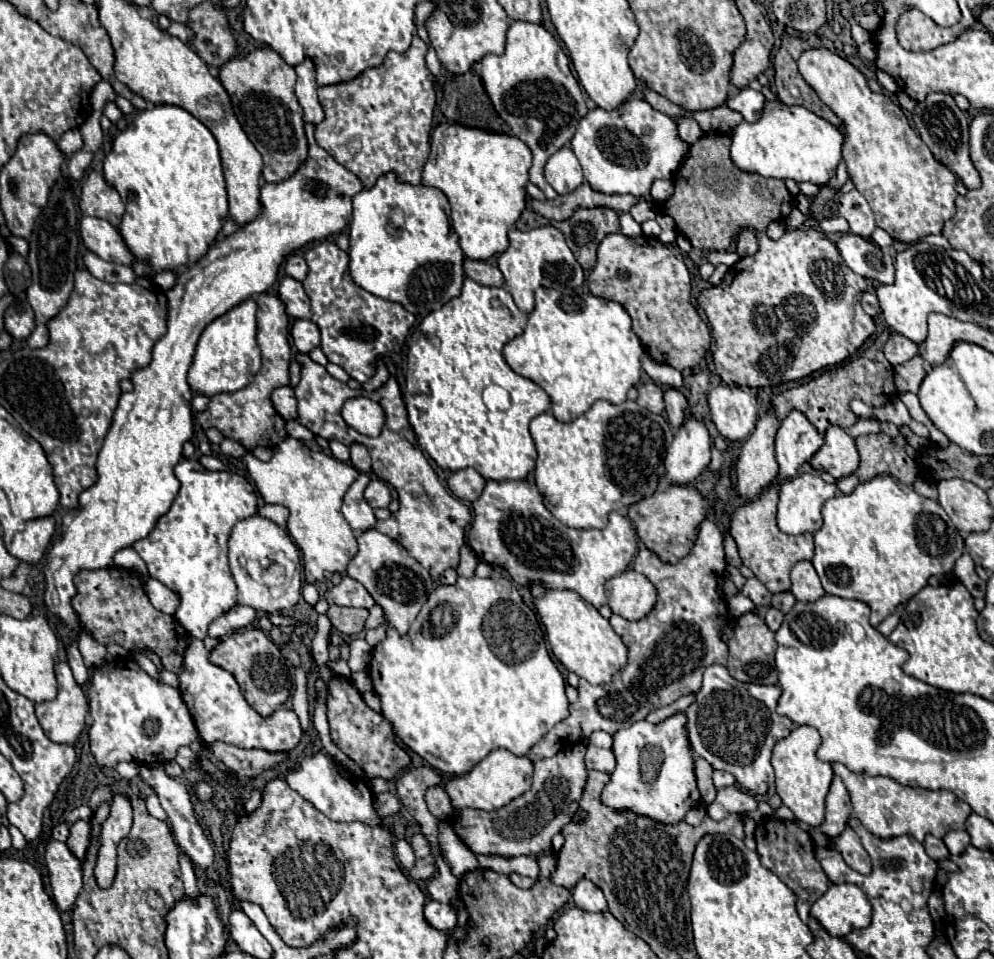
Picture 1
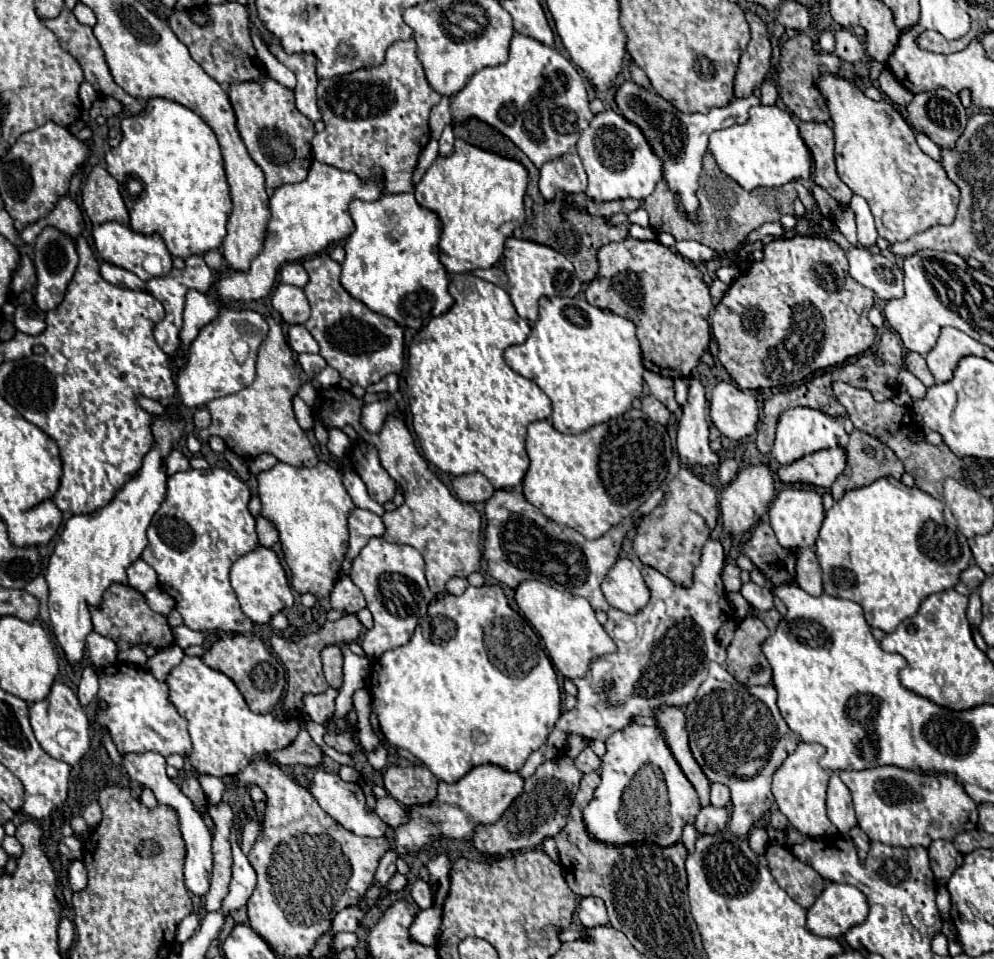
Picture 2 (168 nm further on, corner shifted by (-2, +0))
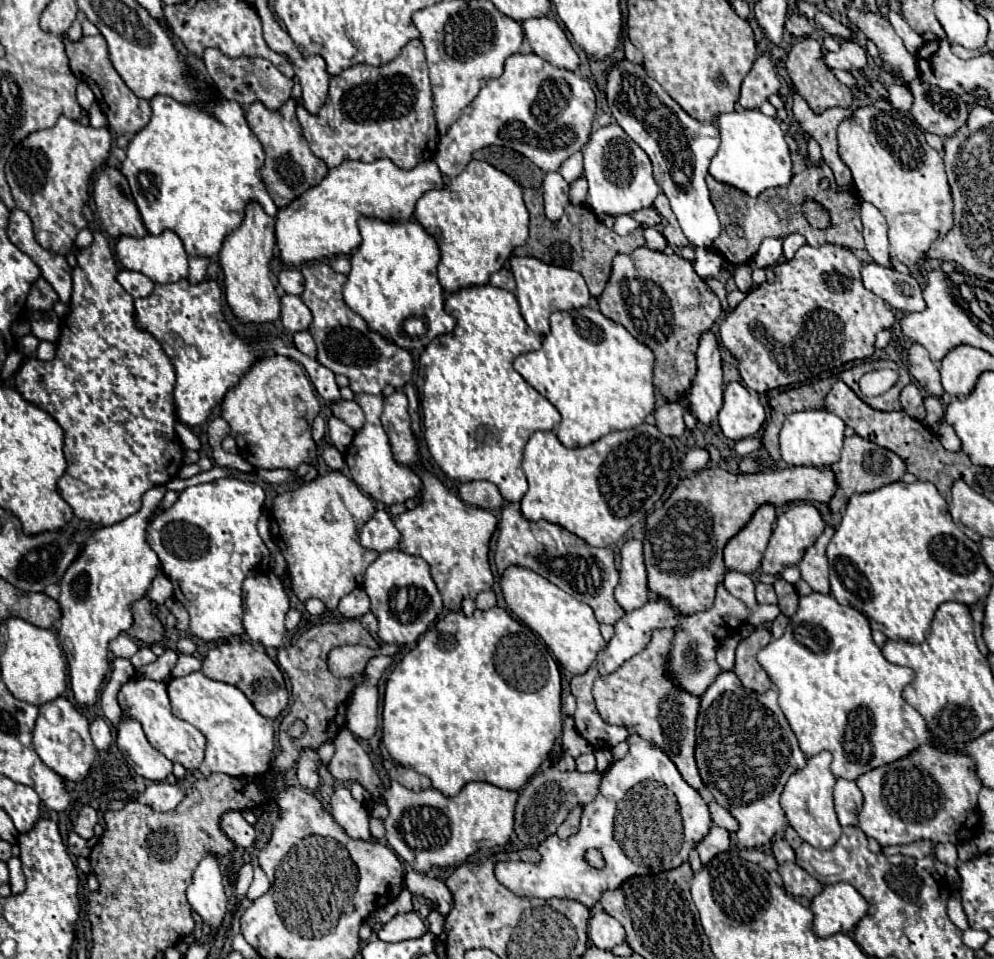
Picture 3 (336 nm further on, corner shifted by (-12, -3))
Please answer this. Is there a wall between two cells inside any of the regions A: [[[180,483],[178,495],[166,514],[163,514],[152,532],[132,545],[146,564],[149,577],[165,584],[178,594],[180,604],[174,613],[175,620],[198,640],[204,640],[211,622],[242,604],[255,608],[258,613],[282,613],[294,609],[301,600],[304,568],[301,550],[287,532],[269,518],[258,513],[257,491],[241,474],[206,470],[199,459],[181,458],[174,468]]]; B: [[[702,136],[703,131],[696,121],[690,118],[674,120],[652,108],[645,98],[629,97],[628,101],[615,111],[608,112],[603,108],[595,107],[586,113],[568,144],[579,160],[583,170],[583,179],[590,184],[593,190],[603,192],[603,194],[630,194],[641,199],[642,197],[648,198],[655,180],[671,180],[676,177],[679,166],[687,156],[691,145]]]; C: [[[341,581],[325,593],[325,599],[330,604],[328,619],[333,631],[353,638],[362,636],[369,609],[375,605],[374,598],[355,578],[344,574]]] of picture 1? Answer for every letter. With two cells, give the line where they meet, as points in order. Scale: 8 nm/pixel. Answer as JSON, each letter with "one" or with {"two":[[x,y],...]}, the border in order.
{"A":{"two":[[257,512],[241,519],[231,529],[226,543],[229,570],[237,589],[237,604]]},"B":{"two":[[677,120],[677,132],[691,144]]},"C":{"two":[[330,605],[335,603],[352,607],[361,606],[368,609]]}}

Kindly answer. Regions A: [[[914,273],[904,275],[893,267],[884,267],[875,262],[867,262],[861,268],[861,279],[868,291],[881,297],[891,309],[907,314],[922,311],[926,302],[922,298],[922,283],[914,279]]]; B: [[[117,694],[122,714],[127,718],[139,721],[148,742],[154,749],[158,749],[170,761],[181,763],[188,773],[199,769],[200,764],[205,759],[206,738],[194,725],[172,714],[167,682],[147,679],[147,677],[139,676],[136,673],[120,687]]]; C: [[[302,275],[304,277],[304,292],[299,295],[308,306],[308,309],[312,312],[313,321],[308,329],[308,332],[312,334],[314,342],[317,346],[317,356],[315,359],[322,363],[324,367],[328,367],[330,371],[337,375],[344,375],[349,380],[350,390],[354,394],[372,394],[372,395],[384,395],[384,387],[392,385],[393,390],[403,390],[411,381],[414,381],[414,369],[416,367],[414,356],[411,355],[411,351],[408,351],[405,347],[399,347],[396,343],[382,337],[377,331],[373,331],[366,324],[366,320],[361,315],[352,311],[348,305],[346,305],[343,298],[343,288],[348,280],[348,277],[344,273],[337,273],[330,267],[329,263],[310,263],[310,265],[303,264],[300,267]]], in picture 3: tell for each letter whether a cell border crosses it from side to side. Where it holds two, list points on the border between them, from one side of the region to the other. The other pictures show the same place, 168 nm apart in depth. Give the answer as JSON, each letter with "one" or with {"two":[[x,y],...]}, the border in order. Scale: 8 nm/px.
{"A":"one","B":"one","C":"one"}

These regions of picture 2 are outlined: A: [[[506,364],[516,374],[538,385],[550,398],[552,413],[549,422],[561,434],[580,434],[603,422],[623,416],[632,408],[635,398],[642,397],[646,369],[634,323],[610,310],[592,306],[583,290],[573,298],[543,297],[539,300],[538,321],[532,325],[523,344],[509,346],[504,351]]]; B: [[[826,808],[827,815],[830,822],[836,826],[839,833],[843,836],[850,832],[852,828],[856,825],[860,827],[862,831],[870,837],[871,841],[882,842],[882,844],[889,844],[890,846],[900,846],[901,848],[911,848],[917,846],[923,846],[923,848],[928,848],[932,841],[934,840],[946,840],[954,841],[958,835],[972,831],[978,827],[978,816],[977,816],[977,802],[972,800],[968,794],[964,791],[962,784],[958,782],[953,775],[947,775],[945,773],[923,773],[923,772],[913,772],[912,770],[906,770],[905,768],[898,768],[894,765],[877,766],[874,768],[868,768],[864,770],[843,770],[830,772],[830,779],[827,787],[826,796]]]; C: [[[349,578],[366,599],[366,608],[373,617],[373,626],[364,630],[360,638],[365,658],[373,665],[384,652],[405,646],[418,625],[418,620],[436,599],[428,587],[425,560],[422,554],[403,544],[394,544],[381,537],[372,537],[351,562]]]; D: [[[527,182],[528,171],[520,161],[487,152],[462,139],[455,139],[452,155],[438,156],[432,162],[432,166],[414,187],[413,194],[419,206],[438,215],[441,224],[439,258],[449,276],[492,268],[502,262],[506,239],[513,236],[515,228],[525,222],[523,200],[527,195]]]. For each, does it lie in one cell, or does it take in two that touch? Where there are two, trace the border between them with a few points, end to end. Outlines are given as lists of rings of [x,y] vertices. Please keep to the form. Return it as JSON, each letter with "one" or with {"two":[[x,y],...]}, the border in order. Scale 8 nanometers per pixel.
{"A":"one","B":{"two":[[839,771],[839,778],[849,789],[857,824]]},"C":"one","D":"one"}

